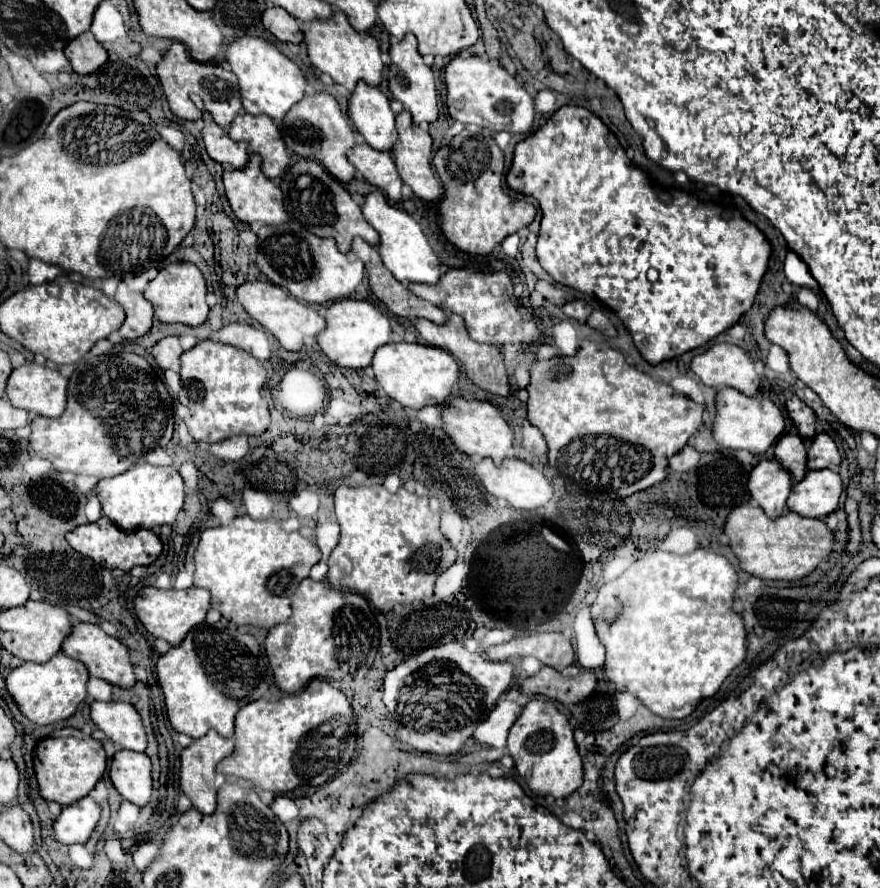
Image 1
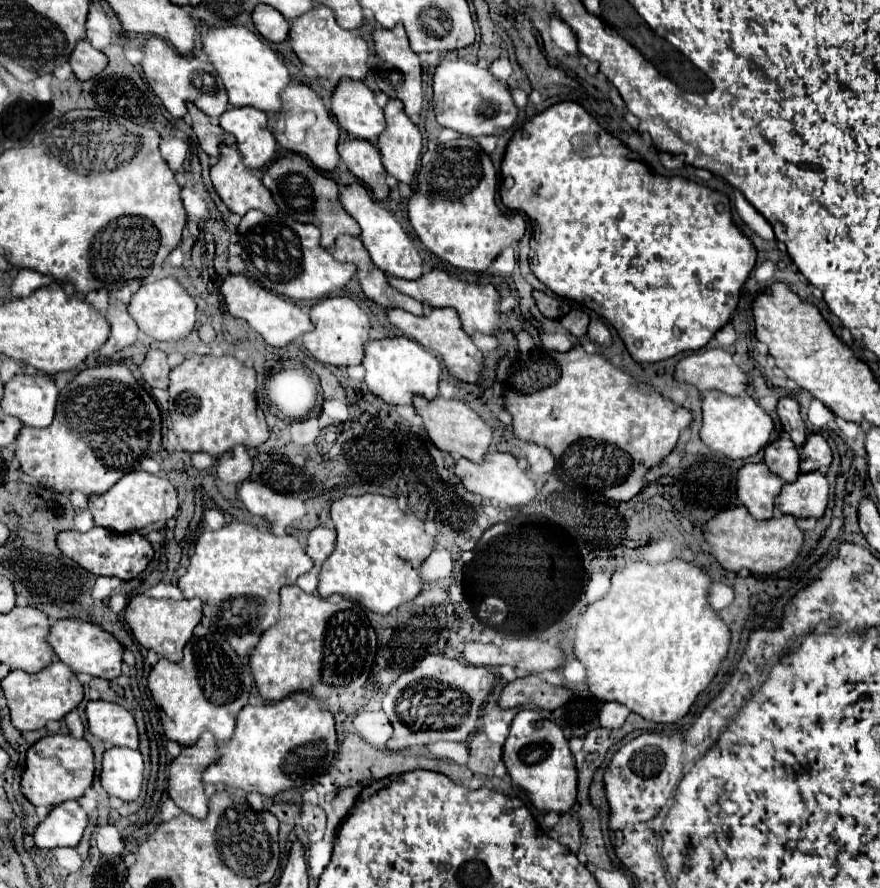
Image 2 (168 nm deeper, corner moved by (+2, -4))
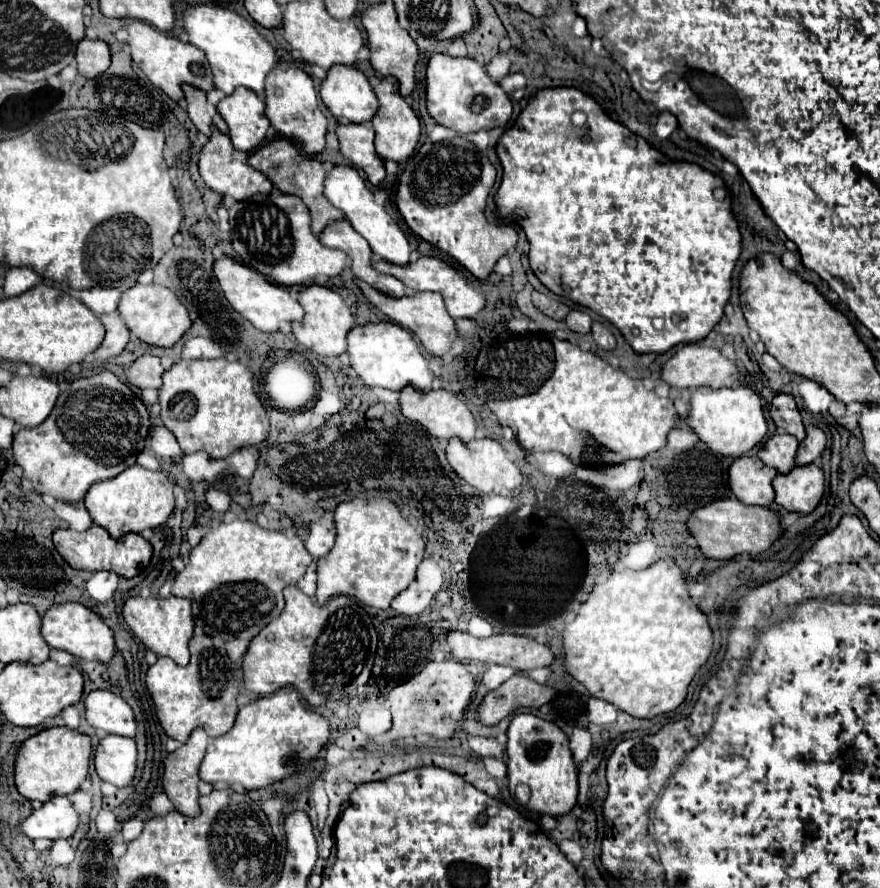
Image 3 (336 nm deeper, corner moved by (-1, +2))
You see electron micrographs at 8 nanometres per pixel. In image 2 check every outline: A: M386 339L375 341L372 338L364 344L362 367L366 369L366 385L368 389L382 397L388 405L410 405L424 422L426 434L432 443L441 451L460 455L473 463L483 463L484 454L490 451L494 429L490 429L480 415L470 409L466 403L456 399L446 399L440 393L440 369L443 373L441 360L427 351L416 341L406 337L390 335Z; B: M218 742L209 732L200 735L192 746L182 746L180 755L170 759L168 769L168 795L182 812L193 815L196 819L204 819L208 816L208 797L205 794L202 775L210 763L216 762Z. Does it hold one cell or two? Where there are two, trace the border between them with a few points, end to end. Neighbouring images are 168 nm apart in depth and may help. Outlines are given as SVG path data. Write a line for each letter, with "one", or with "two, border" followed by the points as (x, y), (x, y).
A: two, border (439, 395), (430, 399), (421, 395), (415, 395), (411, 399), (412, 402)
B: one

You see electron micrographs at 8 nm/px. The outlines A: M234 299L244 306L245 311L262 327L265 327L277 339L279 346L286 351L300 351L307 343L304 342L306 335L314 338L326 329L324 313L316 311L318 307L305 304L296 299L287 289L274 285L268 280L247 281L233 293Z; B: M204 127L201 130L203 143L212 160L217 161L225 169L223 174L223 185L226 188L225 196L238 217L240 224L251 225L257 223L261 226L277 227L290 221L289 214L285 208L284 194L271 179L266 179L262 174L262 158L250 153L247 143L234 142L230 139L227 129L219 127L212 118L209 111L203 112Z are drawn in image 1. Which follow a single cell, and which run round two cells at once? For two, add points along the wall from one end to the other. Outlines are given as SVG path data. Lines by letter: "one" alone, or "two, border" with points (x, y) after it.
A: one
B: two, border (250, 153), (244, 167), (230, 171), (228, 169), (225, 170)

